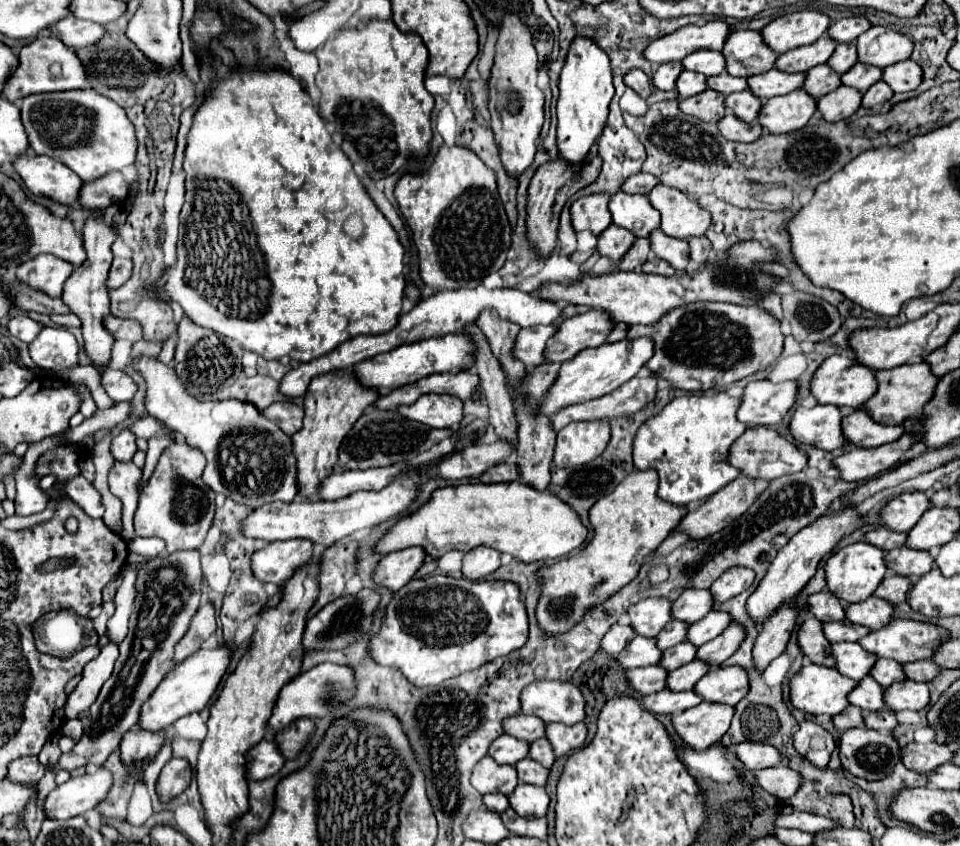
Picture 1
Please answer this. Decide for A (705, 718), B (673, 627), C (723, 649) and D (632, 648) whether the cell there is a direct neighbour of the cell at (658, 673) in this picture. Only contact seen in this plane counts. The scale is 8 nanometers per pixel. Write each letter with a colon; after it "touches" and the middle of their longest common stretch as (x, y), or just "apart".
A: apart
B: apart
C: apart
D: touches (640, 667)

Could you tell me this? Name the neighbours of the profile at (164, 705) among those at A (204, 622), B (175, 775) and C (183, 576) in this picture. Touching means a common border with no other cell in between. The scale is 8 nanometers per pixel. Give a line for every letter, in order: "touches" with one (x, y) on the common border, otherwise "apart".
A: touches (188, 656)
B: apart
C: touches (154, 692)

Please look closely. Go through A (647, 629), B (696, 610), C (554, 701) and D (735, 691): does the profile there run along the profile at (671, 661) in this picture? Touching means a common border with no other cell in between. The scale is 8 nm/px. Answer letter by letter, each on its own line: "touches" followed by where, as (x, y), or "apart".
A: apart
B: apart
C: apart
D: apart

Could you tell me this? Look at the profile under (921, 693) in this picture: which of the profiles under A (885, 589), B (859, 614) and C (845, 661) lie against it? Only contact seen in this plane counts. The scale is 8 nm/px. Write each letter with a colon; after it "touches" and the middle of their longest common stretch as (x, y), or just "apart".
A: apart
B: apart
C: apart

